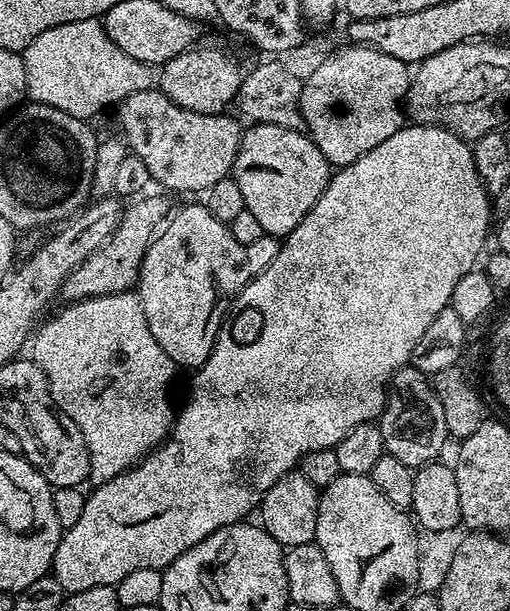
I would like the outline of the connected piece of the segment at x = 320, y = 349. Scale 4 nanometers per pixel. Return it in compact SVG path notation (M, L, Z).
M406 124L399 131L395 131L395 135L391 135L391 139L383 139L383 143L379 143L379 147L371 147L371 151L367 151L367 155L363 155L359 159L355 159L355 163L350 165L342 165L329 178L329 185L323 191L323 195L319 195L319 199L315 203L315 207L311 207L311 211L307 211L307 215L303 215L303 223L299 223L299 227L295 227L295 231L291 231L285 238L279 252L275 255L275 259L271 259L271 263L265 270L255 278L247 287L243 287L243 291L238 295L236 301L231 306L232 316L228 318L227 324L217 333L217 341L213 344L211 355L207 359L207 363L203 363L192 374L193 386L189 389L189 398L185 401L185 406L180 406L179 412L176 414L172 429L169 430L169 436L162 441L152 453L145 456L145 460L134 465L132 469L125 470L124 473L115 475L115 479L100 482L96 486L97 489L91 492L85 498L85 506L83 507L83 515L79 519L79 523L75 523L75 527L64 530L61 534L61 542L55 551L55 559L53 560L53 568L51 575L60 583L66 591L66 594L78 593L79 591L87 591L87 587L99 587L100 585L117 586L120 581L127 575L131 575L131 571L139 571L143 567L151 567L152 569L160 569L164 571L168 565L175 559L179 559L179 555L183 555L183 551L187 551L191 547L195 547L195 543L203 543L203 539L207 539L207 535L211 535L215 531L219 531L223 527L233 525L237 521L246 520L250 515L249 512L256 510L261 504L263 495L267 495L267 491L279 483L279 479L283 479L283 475L294 472L300 466L301 458L307 453L316 453L318 449L336 449L338 443L346 437L356 425L368 425L376 422L380 418L381 413L385 409L387 400L387 390L392 382L393 374L399 369L404 369L410 364L413 352L415 351L415 343L419 343L419 339L423 339L423 331L427 331L427 327L431 327L431 323L435 320L435 315L439 315L439 311L450 308L452 299L452 291L455 285L475 269L478 264L477 256L481 253L481 248L485 245L485 240L491 237L491 218L490 218L490 202L491 194L485 189L485 184L479 179L479 173L475 171L475 159L470 142L461 140L451 131L442 129L440 125L415 125Z

